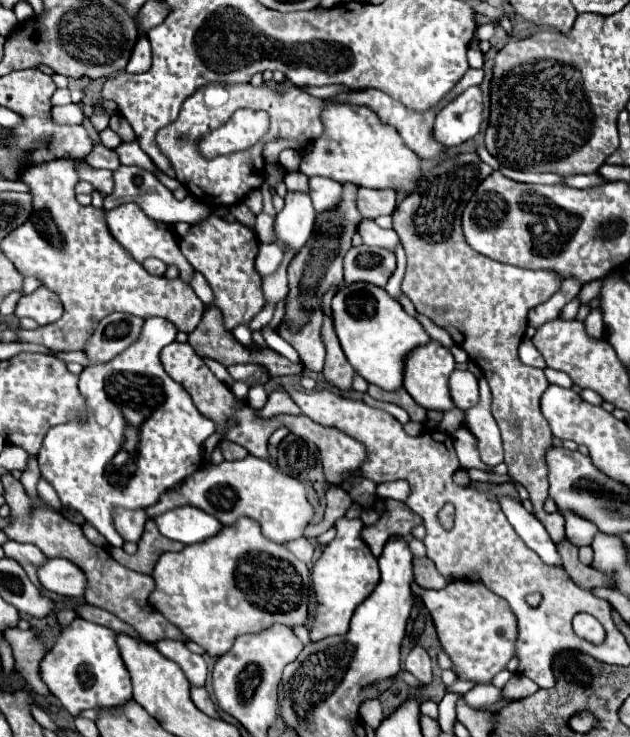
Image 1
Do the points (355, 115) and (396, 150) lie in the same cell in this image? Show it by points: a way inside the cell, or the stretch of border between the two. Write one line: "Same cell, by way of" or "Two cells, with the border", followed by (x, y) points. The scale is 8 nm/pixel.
Same cell, by way of (364, 147)

